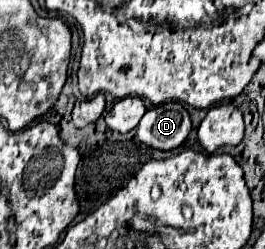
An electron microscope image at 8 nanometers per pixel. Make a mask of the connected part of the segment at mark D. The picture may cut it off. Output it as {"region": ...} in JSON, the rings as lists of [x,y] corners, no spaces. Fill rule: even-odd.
{"region":[[[170,101],[148,109],[138,123],[138,139],[154,149],[172,151],[184,143],[192,129],[190,115],[182,103]]]}

